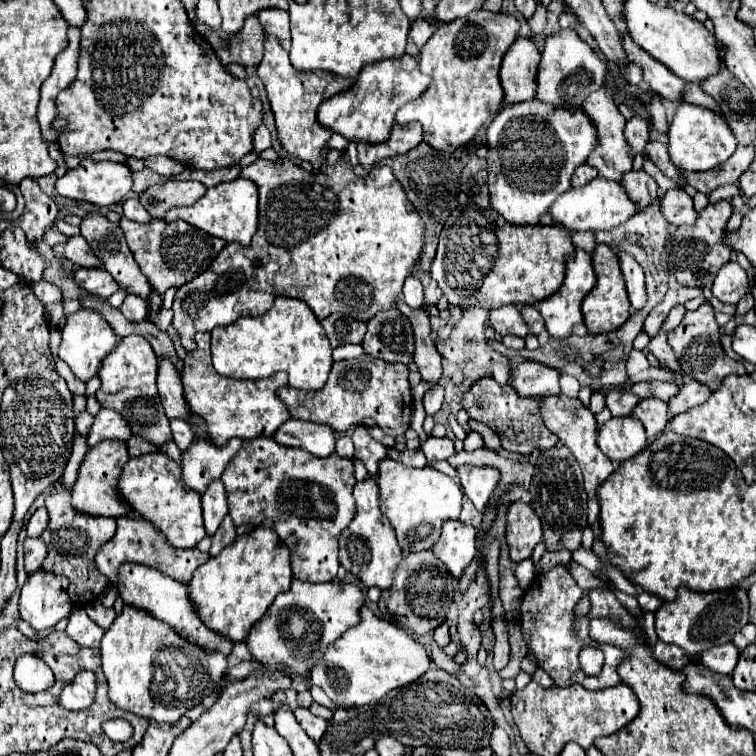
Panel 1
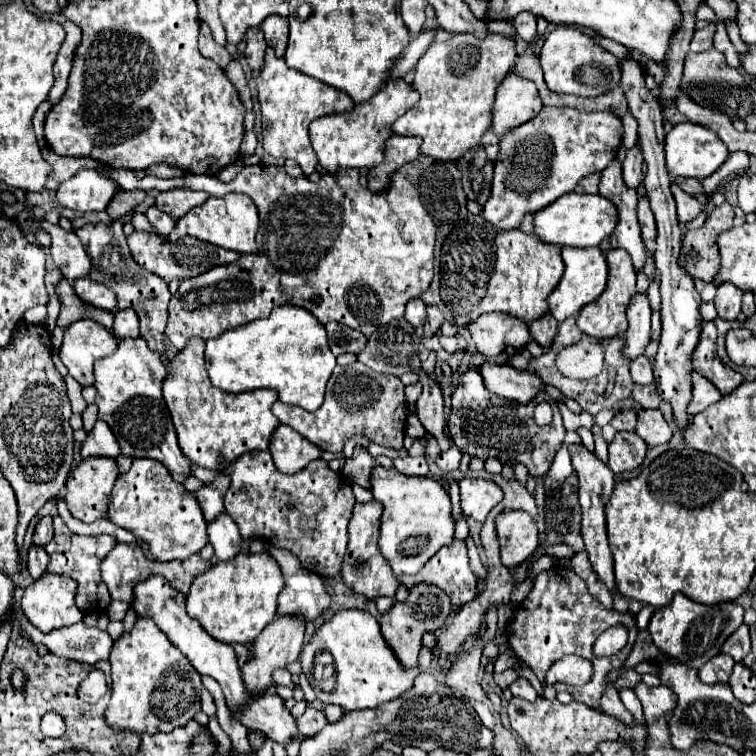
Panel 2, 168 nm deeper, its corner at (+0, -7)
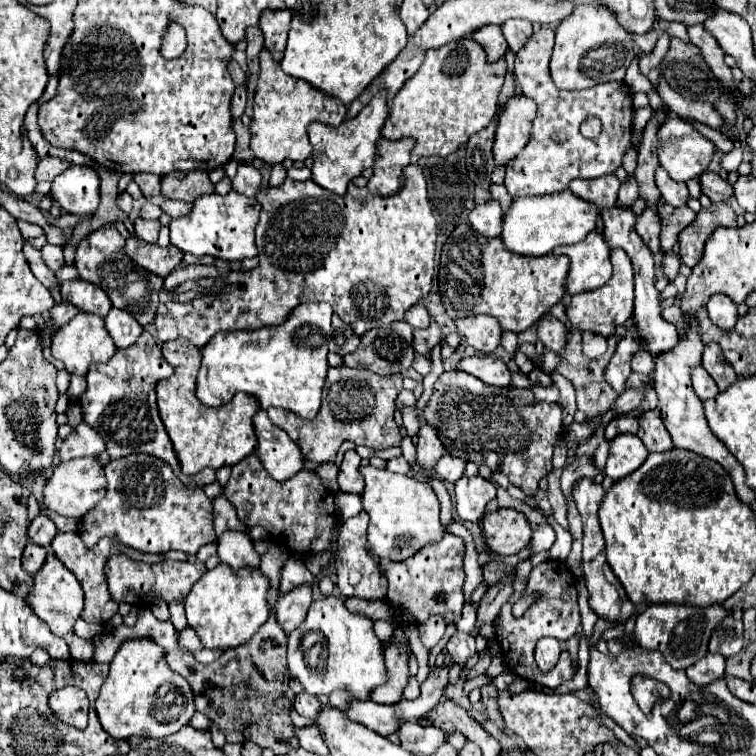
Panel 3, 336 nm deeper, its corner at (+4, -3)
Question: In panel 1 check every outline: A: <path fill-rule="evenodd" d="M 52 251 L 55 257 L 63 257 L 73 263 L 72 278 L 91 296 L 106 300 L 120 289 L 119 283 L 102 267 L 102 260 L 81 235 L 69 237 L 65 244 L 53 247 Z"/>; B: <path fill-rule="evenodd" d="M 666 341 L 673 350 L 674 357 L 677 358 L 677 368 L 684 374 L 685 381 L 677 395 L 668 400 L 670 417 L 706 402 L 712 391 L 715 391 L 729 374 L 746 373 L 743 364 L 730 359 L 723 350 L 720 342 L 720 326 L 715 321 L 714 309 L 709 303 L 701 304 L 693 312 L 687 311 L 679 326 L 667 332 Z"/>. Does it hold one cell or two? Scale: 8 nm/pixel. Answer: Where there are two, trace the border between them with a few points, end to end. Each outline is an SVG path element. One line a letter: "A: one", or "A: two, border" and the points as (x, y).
A: two, border (101, 267), (76, 266), (74, 268)
B: two, border (684, 375), (686, 374), (696, 379), (711, 391)

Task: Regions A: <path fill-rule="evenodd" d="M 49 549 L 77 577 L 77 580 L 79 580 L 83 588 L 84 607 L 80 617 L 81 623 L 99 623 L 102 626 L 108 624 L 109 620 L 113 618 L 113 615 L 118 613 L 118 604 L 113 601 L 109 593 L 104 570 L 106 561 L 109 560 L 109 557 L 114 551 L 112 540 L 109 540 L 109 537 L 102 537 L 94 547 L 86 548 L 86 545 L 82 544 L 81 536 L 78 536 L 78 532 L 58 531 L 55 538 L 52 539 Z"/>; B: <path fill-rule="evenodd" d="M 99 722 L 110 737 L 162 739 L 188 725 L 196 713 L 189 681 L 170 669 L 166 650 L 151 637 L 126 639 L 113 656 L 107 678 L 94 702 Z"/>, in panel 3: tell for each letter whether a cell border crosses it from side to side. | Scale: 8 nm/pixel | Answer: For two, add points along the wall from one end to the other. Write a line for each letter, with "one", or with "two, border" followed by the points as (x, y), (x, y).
A: one
B: one

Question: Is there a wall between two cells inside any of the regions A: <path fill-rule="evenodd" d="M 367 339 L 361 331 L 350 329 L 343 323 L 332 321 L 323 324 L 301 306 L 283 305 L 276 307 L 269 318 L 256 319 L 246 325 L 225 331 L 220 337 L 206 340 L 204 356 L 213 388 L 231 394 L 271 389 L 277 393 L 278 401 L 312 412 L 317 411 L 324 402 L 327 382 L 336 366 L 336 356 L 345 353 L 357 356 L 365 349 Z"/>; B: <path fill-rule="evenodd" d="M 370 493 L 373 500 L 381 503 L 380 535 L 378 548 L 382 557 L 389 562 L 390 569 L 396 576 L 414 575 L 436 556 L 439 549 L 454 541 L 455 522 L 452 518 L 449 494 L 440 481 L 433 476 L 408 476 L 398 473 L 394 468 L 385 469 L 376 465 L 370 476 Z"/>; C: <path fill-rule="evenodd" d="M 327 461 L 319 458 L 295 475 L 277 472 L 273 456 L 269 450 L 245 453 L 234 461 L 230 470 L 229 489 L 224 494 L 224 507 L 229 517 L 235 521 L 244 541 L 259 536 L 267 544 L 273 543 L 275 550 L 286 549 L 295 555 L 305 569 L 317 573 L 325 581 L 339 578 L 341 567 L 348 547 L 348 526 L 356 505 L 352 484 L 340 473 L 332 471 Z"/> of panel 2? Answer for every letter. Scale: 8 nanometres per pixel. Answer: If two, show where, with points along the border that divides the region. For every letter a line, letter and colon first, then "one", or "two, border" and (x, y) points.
A: two, border (326, 324), (327, 342), (335, 356)
B: one
C: one

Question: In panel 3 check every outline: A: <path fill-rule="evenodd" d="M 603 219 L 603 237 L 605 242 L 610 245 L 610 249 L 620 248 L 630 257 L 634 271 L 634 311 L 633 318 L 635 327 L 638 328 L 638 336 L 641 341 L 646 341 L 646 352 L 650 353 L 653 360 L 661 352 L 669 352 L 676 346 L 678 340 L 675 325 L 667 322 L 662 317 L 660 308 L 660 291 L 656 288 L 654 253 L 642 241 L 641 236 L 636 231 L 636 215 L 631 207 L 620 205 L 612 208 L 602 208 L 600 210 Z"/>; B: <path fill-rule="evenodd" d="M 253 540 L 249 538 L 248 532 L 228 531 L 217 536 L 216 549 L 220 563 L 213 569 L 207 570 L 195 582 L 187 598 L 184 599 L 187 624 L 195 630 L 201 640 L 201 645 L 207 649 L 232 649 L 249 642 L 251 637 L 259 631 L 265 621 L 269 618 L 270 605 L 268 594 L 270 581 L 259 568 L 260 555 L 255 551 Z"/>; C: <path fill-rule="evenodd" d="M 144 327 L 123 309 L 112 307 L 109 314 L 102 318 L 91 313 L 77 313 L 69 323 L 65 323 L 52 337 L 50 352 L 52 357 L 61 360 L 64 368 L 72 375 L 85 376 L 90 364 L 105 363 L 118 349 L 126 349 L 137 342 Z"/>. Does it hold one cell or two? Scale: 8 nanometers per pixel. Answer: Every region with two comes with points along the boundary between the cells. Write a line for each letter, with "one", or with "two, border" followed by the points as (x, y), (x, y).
A: one
B: two, border (220, 563), (225, 563), (235, 571), (242, 567), (258, 568)
C: two, border (104, 318), (103, 324), (107, 333), (117, 347)

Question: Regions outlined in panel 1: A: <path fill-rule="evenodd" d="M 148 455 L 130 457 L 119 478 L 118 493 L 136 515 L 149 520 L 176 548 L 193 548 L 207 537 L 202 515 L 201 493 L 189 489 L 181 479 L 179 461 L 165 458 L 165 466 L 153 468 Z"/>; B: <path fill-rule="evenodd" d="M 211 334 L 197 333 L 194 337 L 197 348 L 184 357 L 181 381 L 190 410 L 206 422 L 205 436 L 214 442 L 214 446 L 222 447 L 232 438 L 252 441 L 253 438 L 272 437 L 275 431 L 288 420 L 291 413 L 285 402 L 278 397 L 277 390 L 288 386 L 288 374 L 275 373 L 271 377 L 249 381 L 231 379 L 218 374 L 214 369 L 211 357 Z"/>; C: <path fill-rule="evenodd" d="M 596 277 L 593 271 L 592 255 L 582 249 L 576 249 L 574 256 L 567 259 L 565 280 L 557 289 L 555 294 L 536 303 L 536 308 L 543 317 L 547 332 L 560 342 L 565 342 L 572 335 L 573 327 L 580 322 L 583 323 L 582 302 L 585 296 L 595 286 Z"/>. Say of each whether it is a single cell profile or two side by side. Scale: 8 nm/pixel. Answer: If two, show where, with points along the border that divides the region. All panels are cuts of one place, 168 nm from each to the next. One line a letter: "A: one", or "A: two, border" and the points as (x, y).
A: one
B: one
C: one

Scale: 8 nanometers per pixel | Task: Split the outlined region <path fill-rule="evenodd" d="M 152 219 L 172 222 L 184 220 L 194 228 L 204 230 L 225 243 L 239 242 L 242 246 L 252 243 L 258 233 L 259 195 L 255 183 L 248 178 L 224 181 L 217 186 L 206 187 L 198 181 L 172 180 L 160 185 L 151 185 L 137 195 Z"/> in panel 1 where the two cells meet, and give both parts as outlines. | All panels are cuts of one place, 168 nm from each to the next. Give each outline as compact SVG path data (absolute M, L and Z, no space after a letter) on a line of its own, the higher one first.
M248 178L224 181L217 186L207 187L207 192L194 204L175 206L166 212L165 221L184 220L194 228L204 230L225 243L239 242L242 246L252 243L258 233L259 195L255 183Z
M172 180L160 185L151 185L137 195L152 219L164 219L166 212L175 206L189 206L207 192L207 187L198 181Z

